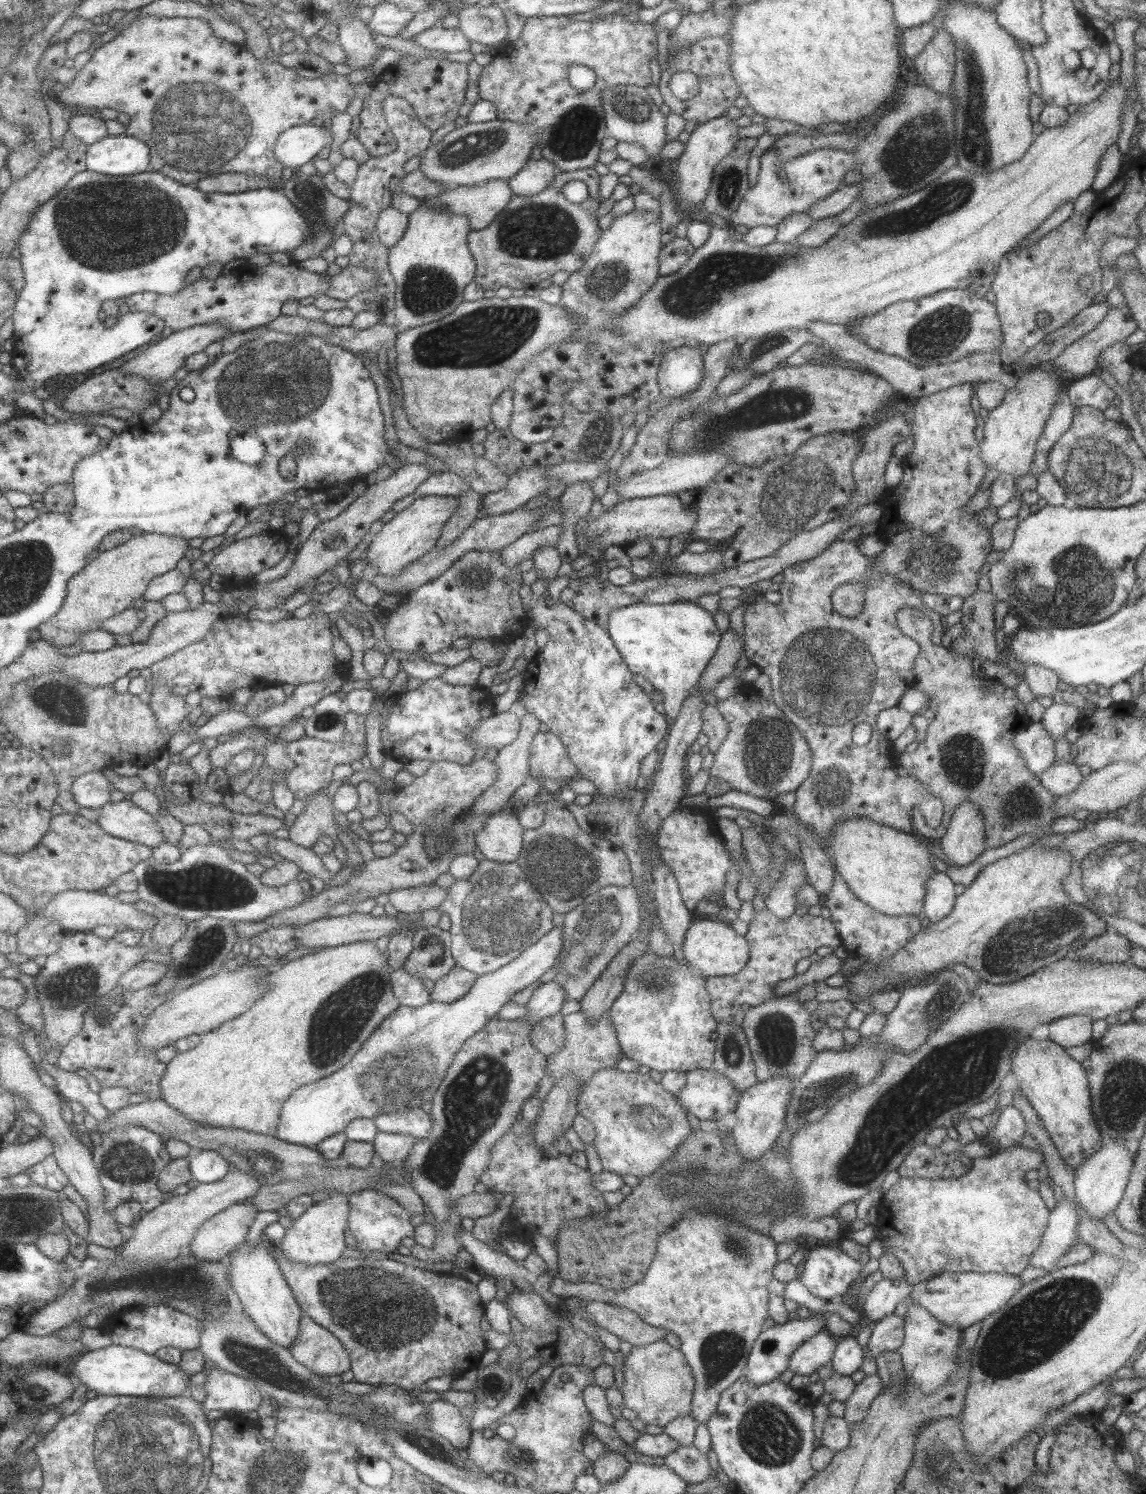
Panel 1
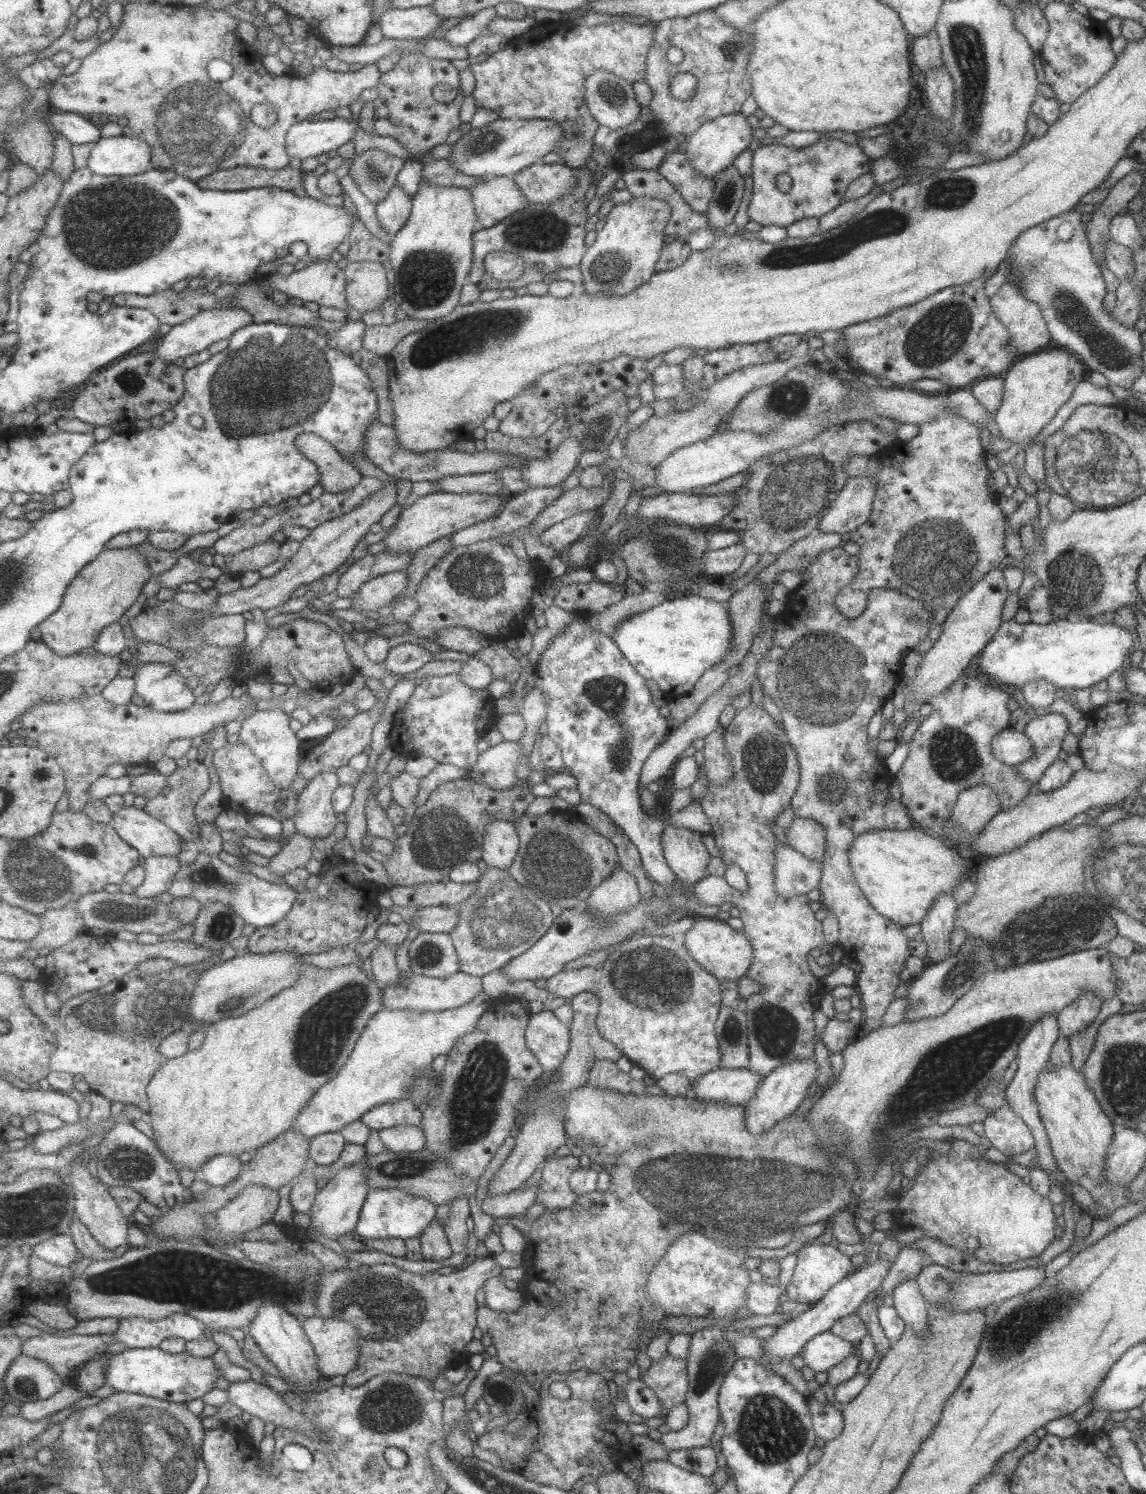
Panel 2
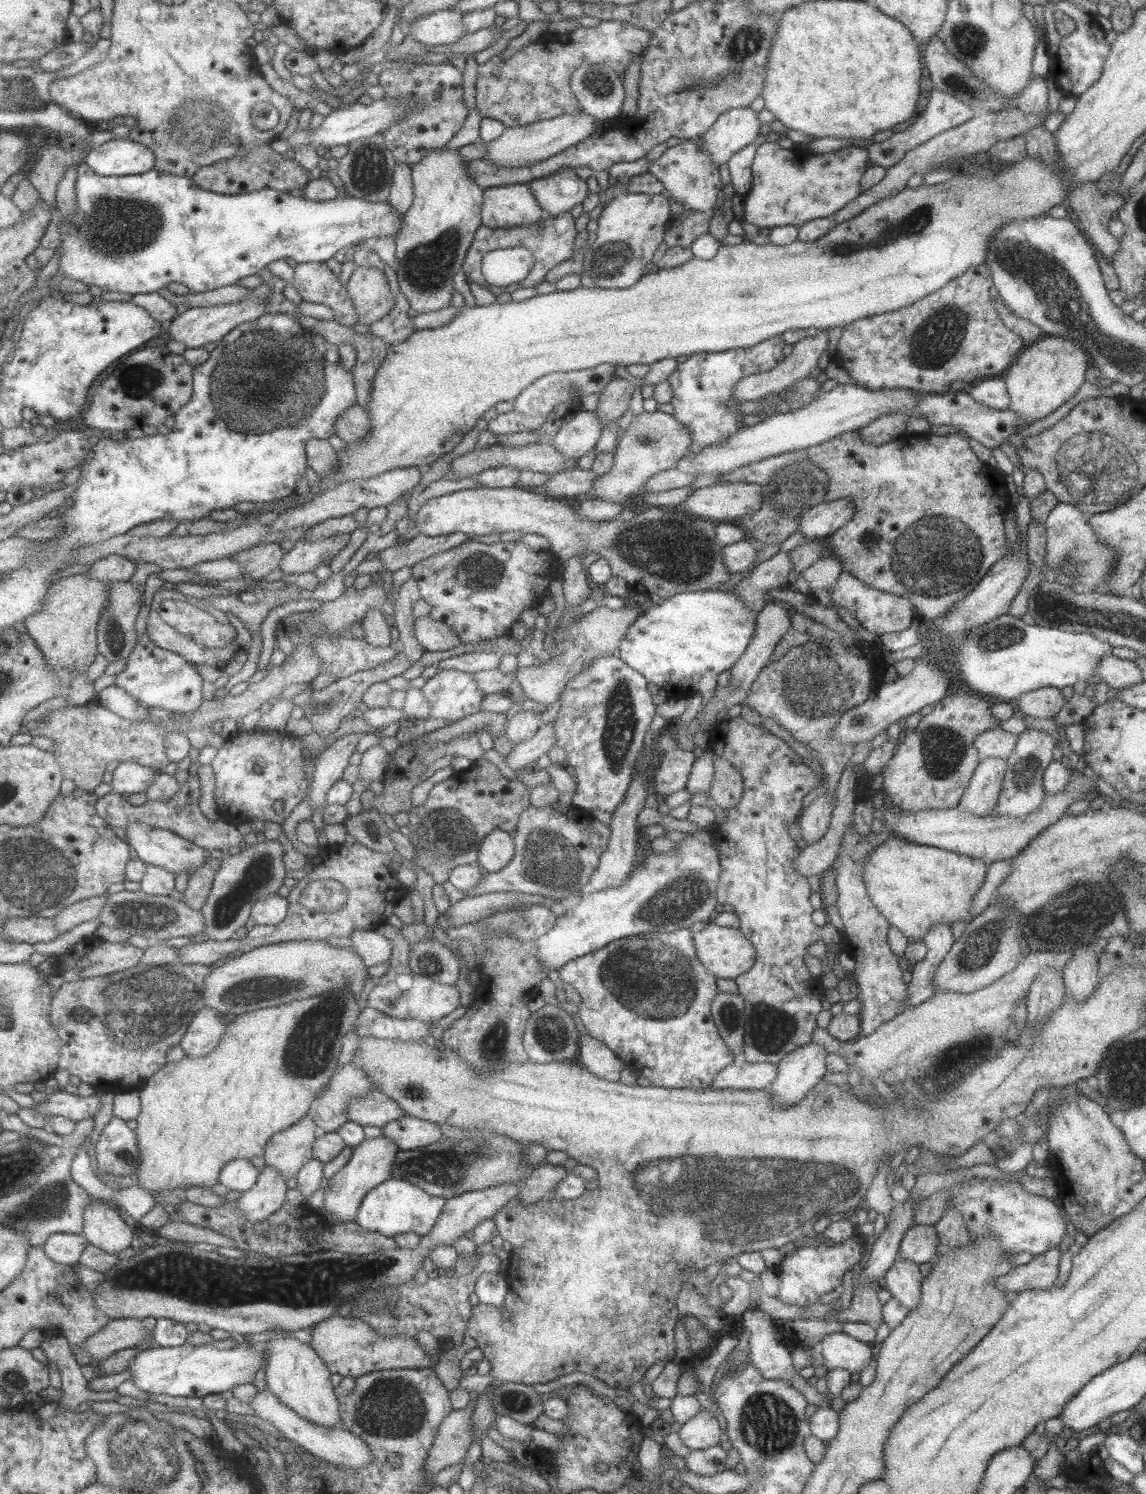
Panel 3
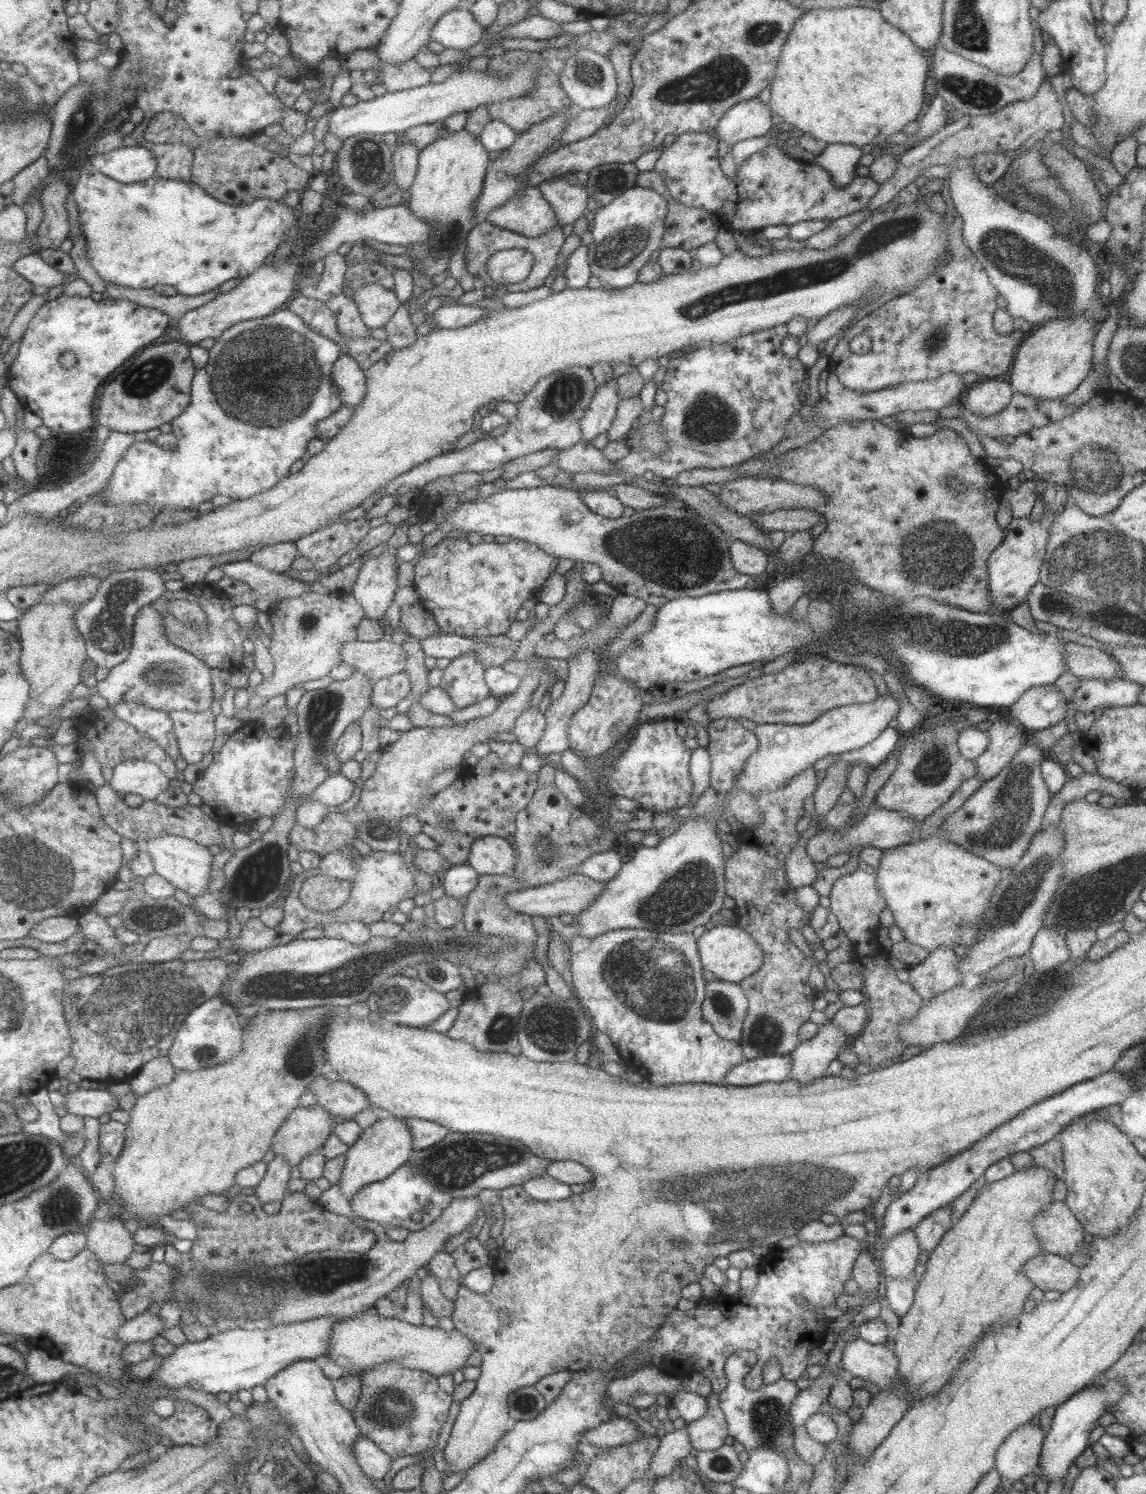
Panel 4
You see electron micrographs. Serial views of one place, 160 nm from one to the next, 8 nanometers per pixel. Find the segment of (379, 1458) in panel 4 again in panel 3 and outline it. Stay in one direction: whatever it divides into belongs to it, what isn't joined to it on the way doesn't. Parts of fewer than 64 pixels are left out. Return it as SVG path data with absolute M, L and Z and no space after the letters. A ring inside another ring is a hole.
M263 1387L258 1390L255 1396L251 1399L249 1406L254 1410L254 1414L263 1420L267 1420L272 1424L281 1435L287 1440L293 1442L297 1448L300 1448L306 1453L310 1453L315 1458L322 1459L333 1465L340 1465L343 1467L363 1468L369 1464L371 1460L371 1452L367 1447L367 1443L358 1436L355 1436L350 1430L337 1426L335 1428L322 1428L322 1426L315 1426L313 1423L296 1415L290 1408L281 1404L271 1390Z

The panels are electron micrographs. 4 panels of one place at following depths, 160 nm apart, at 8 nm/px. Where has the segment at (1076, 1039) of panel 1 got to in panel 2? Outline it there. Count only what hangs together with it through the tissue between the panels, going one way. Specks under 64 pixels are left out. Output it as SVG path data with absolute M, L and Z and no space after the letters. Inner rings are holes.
M1093 991L1079 993L1078 997L1057 1012L1057 1022L1061 1036L1069 1038L1082 1026L1089 1026L1099 1012L1102 1000Z

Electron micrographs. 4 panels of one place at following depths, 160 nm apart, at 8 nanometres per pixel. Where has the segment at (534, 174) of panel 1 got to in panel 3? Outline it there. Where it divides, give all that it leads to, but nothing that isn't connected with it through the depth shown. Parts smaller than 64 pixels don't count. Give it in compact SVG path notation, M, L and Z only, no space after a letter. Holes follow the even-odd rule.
M571 168L553 172L543 178L535 178L527 186L539 208L551 217L581 205L589 191L585 180L577 177Z

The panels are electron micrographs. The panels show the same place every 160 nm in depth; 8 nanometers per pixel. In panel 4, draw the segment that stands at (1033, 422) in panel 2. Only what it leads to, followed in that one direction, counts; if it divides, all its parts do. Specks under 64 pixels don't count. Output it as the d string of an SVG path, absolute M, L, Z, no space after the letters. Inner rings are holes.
M1089 314L1046 320L1019 344L1007 373L1011 388L1020 395L1055 400L1073 392L1092 368L1093 338L1098 322Z

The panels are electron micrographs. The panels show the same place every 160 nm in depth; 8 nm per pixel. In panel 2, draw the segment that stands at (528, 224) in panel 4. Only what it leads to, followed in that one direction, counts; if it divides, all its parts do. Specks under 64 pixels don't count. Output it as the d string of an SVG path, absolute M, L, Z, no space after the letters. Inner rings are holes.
M495 176L491 178L483 178L481 182L474 184L469 188L472 201L476 223L478 228L489 228L499 223L501 220L519 212L521 209L527 207L528 200L521 194L519 188L515 184L512 177Z

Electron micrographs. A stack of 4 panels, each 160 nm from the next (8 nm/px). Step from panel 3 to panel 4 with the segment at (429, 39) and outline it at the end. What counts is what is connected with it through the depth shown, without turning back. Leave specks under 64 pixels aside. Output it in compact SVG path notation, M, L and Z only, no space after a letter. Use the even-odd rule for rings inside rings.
M454 9L436 20L430 39L444 48L465 51L480 42L484 32L486 27L481 26L469 11Z

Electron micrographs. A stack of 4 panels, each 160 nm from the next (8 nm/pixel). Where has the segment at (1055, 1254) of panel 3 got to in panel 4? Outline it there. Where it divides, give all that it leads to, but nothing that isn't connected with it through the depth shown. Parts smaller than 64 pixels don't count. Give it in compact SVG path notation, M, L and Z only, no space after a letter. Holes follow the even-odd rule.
M1047 1252L1030 1258L1023 1268L1032 1286L1042 1291L1057 1290L1063 1293L1079 1282L1078 1268L1069 1259Z

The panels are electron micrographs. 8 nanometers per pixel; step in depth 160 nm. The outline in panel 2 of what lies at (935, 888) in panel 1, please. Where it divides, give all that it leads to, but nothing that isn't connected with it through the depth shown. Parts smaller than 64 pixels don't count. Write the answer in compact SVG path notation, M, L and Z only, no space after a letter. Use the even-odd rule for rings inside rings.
M940 894L919 923L920 935L926 944L924 966L943 961L949 952L949 937L954 928L955 911L959 906L950 894Z

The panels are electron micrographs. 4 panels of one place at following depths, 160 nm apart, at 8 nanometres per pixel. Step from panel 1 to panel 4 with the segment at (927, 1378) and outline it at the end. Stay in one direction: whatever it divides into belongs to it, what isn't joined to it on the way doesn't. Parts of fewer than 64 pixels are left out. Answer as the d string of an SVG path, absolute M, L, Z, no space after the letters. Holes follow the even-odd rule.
M913 1230L899 1232L893 1240L887 1242L887 1246L877 1252L882 1261L885 1278L902 1279L913 1274L914 1266L918 1263L920 1250L915 1240Z

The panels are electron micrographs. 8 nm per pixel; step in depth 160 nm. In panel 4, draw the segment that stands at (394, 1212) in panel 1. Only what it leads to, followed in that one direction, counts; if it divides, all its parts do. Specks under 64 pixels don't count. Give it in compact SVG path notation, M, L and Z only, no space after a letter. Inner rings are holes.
M409 1160L399 1166L399 1169L395 1169L385 1180L359 1188L359 1192L355 1192L355 1196L348 1200L353 1214L385 1228L402 1227L409 1232L424 1229L437 1220L441 1212L451 1203L451 1196L439 1188L431 1188L429 1180L425 1180L425 1176L419 1176L419 1172L415 1172L408 1162Z

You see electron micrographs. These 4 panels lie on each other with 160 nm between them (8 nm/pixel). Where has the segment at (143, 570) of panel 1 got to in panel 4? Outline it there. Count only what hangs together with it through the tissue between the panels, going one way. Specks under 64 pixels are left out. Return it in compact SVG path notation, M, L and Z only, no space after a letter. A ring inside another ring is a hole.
M39 602L37 605L29 607L27 611L20 615L18 620L19 636L22 639L22 673L31 682L31 700L27 702L27 712L24 716L25 724L36 724L37 720L49 722L49 715L53 714L69 701L69 696L77 688L77 684L82 681L82 668L88 658L85 636L78 632L75 624L74 614L80 606L76 604L45 604Z

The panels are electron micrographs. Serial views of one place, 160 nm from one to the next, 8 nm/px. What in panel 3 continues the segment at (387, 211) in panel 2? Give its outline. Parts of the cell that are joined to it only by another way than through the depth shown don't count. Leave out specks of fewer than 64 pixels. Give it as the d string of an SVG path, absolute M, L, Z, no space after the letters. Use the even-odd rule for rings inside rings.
M395 163L395 168L389 185L388 198L385 201L389 208L403 215L411 206L414 197L413 183L411 180L411 165Z

